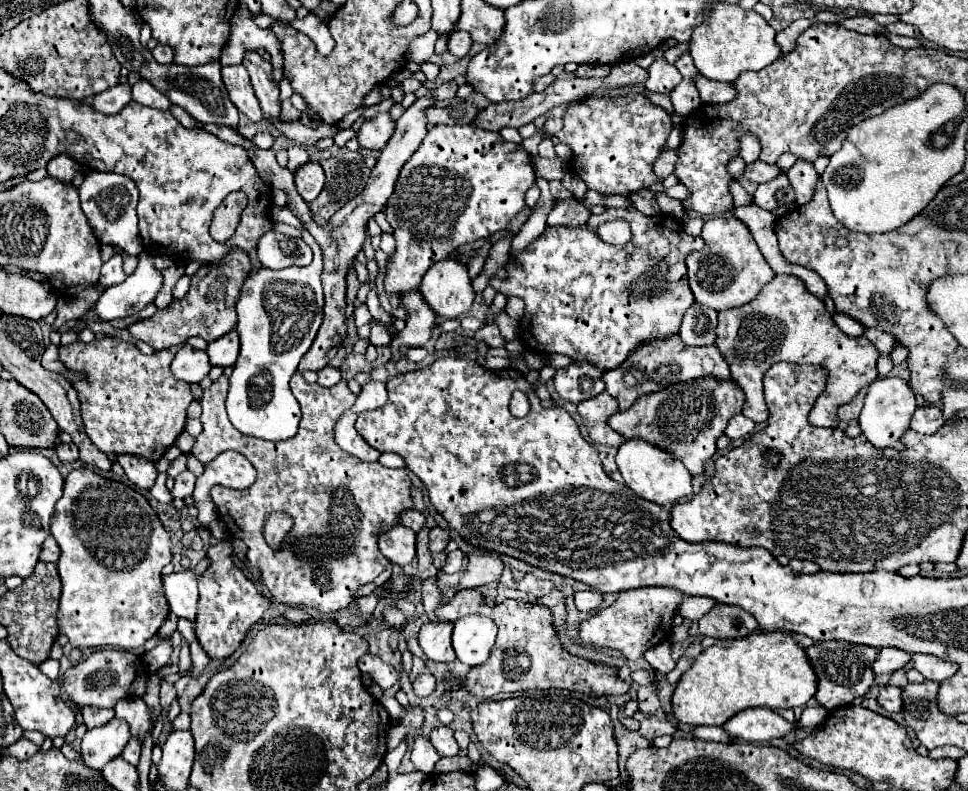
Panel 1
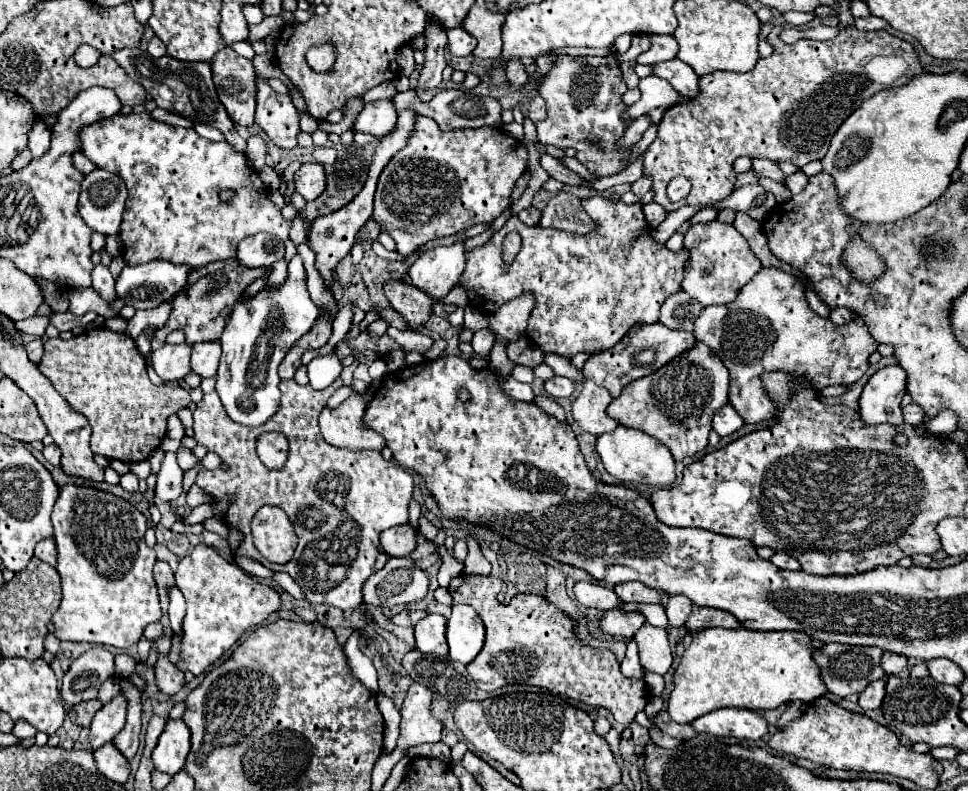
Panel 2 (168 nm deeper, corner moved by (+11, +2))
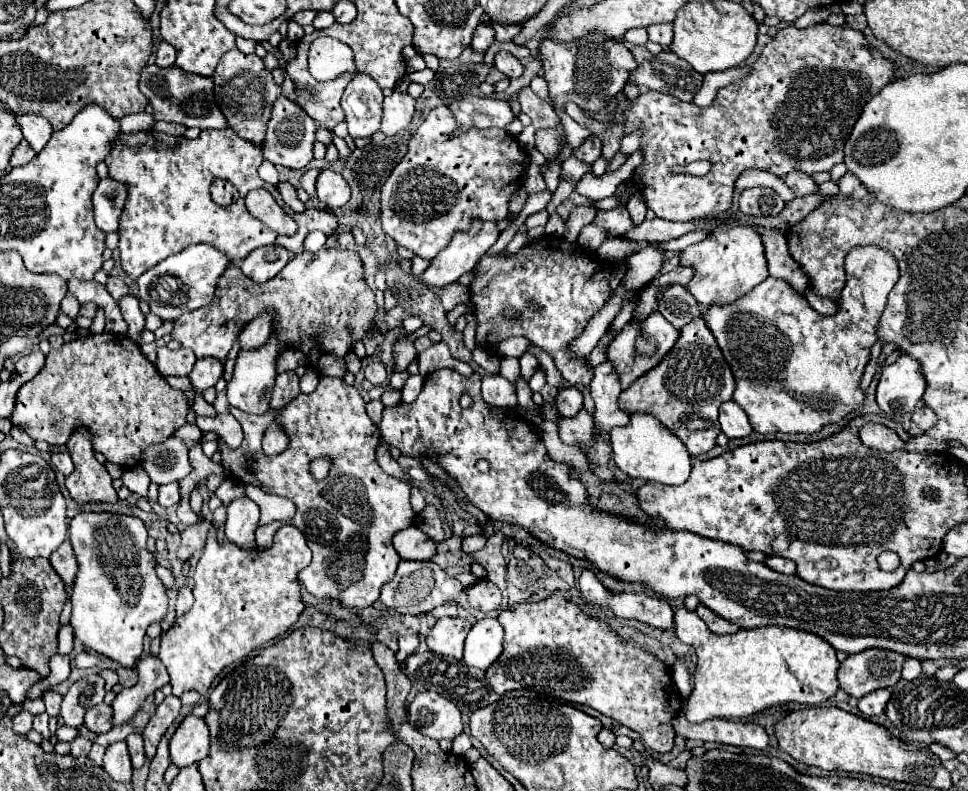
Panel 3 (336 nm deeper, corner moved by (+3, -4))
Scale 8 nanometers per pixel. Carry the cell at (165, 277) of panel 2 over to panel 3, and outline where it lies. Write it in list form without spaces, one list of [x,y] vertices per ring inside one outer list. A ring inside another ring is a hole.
[[[190,245],[184,251],[170,255],[158,267],[152,267],[150,271],[142,273],[136,281],[138,285],[138,299],[146,301],[150,305],[150,311],[158,317],[162,317],[168,325],[172,325],[174,319],[184,315],[186,311],[198,309],[212,301],[214,289],[218,283],[218,277],[222,271],[230,265],[226,255],[216,251],[210,245]]]

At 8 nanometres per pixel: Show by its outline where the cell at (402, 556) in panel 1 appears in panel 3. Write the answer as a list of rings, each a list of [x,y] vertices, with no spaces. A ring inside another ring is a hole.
[[[414,525],[398,531],[392,537],[392,545],[402,559],[410,561],[428,561],[436,555],[436,543]]]

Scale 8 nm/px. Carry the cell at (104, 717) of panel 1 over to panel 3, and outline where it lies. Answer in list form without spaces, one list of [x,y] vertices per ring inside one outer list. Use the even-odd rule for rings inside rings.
[[[100,703],[100,705],[92,707],[90,711],[86,711],[84,727],[94,733],[108,733],[112,727],[110,717],[112,717],[112,707],[106,703]]]

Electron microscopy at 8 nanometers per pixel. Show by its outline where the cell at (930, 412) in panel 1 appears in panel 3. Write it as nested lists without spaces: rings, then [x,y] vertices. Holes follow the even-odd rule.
[[[920,407],[912,413],[912,421],[922,429],[922,431],[928,431],[934,423],[936,423],[936,415],[934,411],[930,411],[930,407]]]

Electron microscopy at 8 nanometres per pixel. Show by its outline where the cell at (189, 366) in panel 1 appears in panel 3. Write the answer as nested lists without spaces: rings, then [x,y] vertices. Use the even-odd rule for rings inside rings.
[[[160,347],[158,349],[158,359],[156,359],[156,369],[160,371],[160,375],[170,377],[184,377],[192,371],[196,363],[196,355],[190,349],[168,349],[168,347]]]

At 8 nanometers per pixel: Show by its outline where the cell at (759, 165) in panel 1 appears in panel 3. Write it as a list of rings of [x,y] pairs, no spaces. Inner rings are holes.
[[[790,171],[790,175],[784,175],[784,183],[794,191],[796,197],[810,195],[810,193],[814,193],[818,189],[816,183],[810,179],[810,175],[798,173],[798,171]]]

